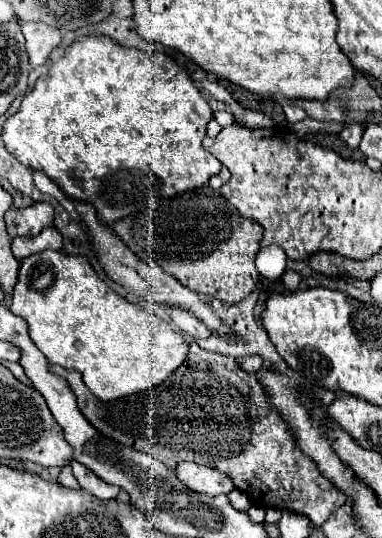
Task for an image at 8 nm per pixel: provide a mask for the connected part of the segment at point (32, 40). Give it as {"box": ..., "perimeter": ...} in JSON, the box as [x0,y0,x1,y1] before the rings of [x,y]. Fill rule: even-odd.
{"box":[21,23,61,67],"perimeter":[[[25,23],[21,25],[23,37],[25,37],[25,49],[29,53],[29,65],[41,67],[49,61],[51,51],[59,45],[61,35],[53,27],[45,27],[43,23]]]}

